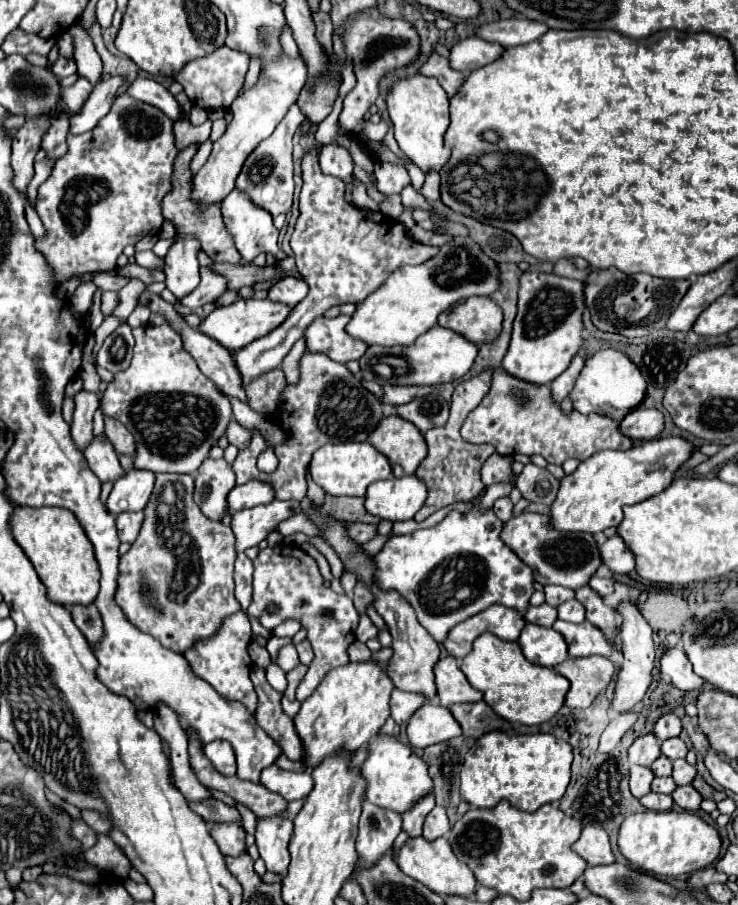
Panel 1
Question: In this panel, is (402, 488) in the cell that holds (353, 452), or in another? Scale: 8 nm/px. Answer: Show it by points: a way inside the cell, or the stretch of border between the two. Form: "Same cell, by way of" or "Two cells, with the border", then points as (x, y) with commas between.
Two cells, with the border (363, 498), (365, 498), (367, 488), (369, 488), (369, 486), (373, 484), (374, 481), (389, 479), (392, 476)

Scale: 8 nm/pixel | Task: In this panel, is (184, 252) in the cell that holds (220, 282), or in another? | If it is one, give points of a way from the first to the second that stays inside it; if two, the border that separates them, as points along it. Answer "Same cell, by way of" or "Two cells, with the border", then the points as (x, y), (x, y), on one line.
Two cells, with the border (180, 300), (182, 300), (182, 297), (188, 295), (188, 293), (191, 293), (200, 284), (201, 268)

